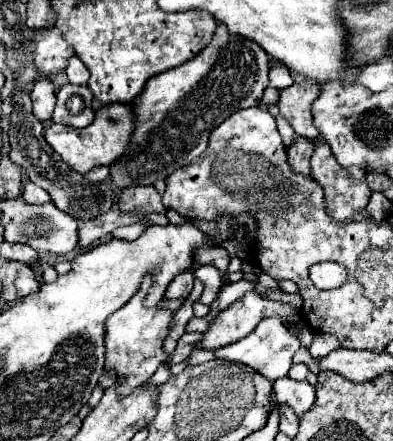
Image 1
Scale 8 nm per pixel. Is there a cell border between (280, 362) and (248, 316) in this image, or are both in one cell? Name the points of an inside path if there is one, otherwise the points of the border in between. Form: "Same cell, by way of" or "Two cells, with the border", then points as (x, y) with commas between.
Two cells, with the border (216, 349), (243, 339), (256, 328), (260, 321), (268, 317), (281, 317), (284, 322)

